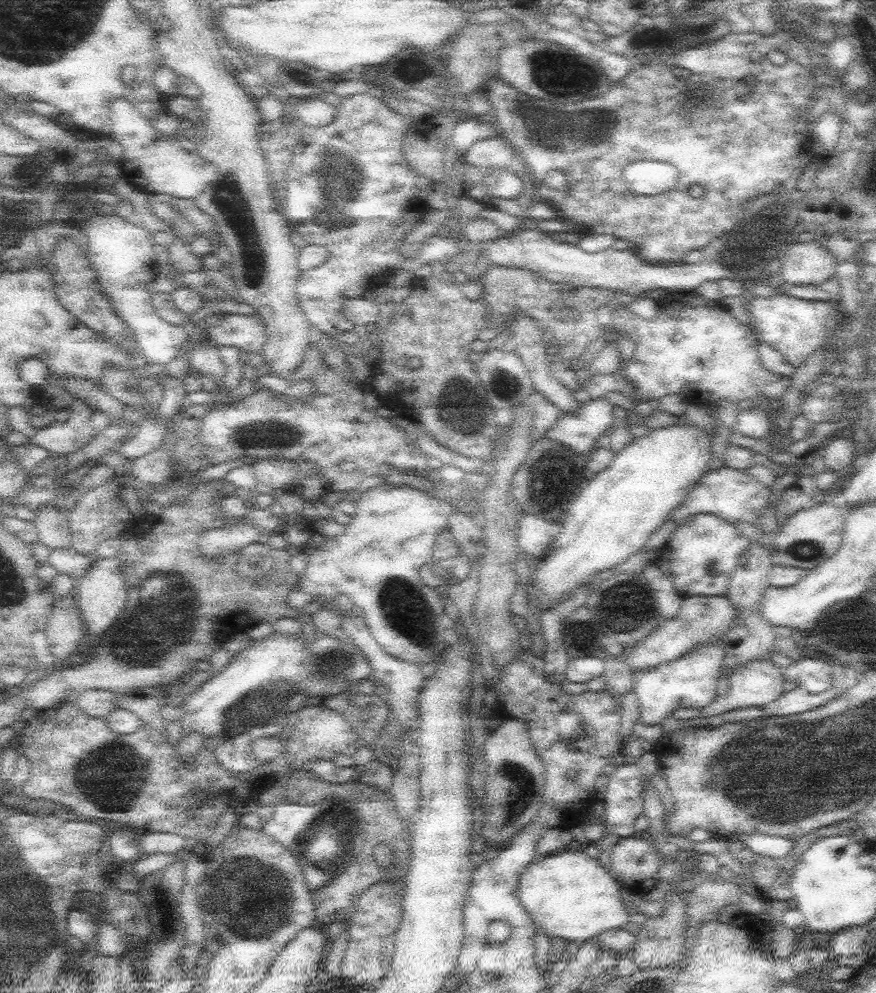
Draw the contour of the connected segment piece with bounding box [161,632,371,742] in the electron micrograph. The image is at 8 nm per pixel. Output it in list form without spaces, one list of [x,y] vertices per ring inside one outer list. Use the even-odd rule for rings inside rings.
[[[271,632],[263,640],[251,642],[251,648],[241,650],[227,668],[215,672],[209,682],[187,696],[183,708],[163,706],[163,718],[171,724],[179,722],[181,736],[199,734],[205,740],[221,742],[245,732],[257,732],[265,724],[277,724],[289,712],[297,714],[303,706],[323,702],[329,696],[347,692],[351,684],[371,680],[367,658],[351,646],[349,638],[341,644],[329,634],[317,632],[315,642],[305,650],[299,636],[287,638]]]

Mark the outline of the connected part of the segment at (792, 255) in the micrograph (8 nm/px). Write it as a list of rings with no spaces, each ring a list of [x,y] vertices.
[[[817,242],[797,244],[787,248],[787,252],[777,258],[781,262],[781,278],[783,284],[791,286],[807,286],[807,284],[823,284],[825,280],[837,276],[835,274],[835,256],[819,246]]]

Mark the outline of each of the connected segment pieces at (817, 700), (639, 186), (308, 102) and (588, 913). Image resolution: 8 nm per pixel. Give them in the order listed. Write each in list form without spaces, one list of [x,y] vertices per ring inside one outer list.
[[[847,674],[843,678],[835,678],[835,684],[823,692],[817,694],[809,694],[803,686],[793,684],[787,686],[779,698],[775,698],[773,702],[761,706],[763,716],[769,718],[789,718],[791,714],[801,714],[807,710],[817,710],[819,706],[827,704],[831,698],[837,698],[839,694],[843,694],[849,686],[853,686],[853,682],[859,678],[859,674]]]
[[[633,162],[623,176],[631,192],[639,196],[661,194],[677,184],[677,168],[669,162]]]
[[[319,96],[315,98],[303,98],[303,100],[289,100],[289,108],[293,110],[293,116],[309,126],[309,128],[315,128],[315,126],[325,126],[333,120],[333,116],[337,114],[337,108],[335,106],[329,106],[325,104]]]
[[[559,850],[533,860],[517,878],[517,900],[527,912],[537,932],[545,938],[561,938],[565,942],[589,942],[607,930],[621,928],[631,922],[617,894],[613,874],[605,870],[593,856],[585,852]]]

